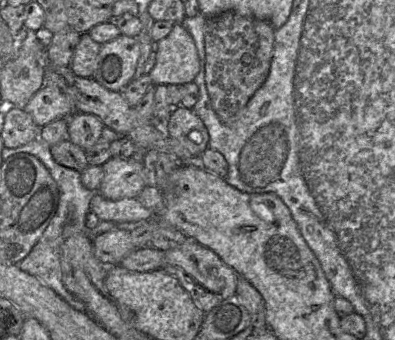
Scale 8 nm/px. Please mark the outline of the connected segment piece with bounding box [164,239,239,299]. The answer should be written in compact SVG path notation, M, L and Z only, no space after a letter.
M188 239L182 245L164 251L166 262L181 268L206 290L219 294L223 299L236 295L238 274L211 249L206 248L194 239Z

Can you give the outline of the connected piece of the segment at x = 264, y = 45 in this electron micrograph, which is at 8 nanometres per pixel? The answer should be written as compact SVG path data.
M232 11L207 17L205 81L212 107L224 124L233 124L251 97L266 81L274 50L275 28L267 21Z

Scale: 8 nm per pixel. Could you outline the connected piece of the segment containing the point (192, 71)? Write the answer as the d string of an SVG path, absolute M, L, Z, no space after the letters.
M174 24L171 32L156 44L156 63L149 73L154 85L184 85L194 82L200 61L194 40L181 25Z

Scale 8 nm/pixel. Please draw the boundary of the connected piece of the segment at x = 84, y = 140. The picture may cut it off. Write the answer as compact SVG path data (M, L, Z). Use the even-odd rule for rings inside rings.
M75 112L68 119L66 138L83 150L88 150L102 137L104 128L105 125L95 115Z

